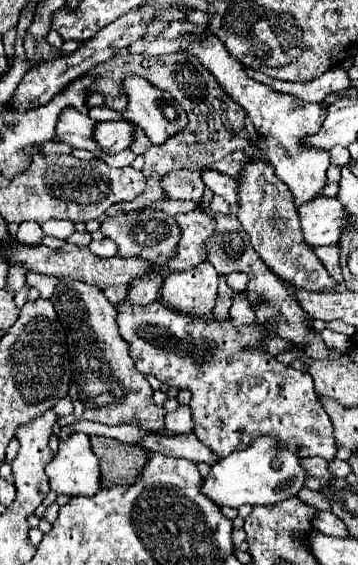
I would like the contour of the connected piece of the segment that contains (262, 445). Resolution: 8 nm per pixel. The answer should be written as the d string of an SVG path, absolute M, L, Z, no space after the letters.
M259 436L251 446L237 450L221 458L203 480L201 492L209 496L217 506L239 508L243 504L251 506L271 506L281 500L295 496L305 486L305 472L301 468L301 458L295 452L279 446L275 436Z

